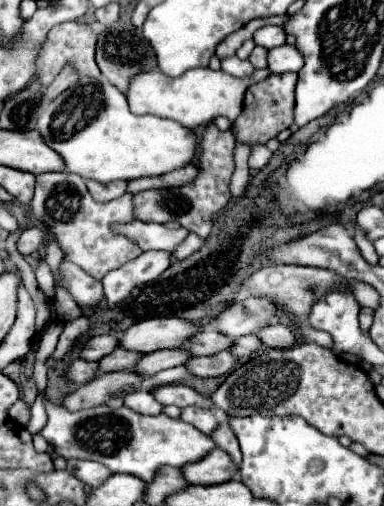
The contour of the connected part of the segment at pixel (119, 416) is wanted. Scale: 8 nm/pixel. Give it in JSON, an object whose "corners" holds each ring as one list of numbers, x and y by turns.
{"corners":[[43,396,43,400,49,420,41,430,41,436,49,442,53,454,67,460,95,460,105,464,113,474,131,474,149,482,159,466,167,464,181,468,189,462,201,460,209,450,215,448,211,436,205,436,181,418,169,418,167,414,145,416,127,406,111,408,107,404,69,412,67,408,53,404,47,396]]}

